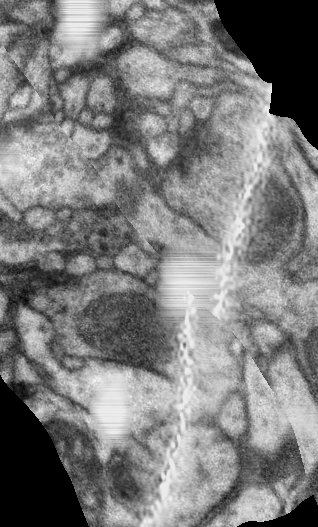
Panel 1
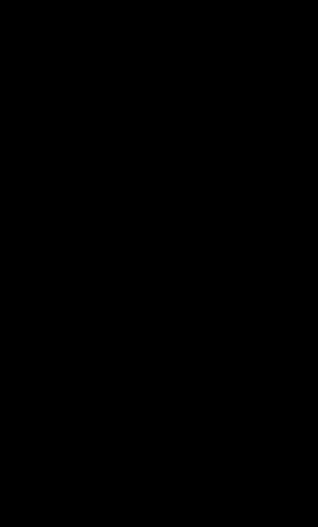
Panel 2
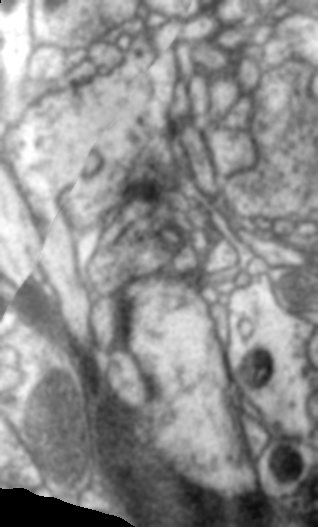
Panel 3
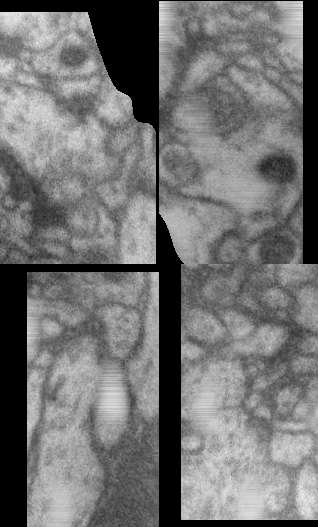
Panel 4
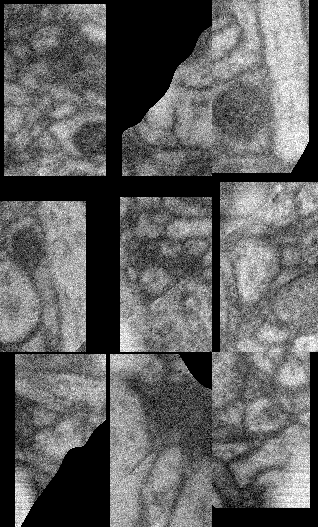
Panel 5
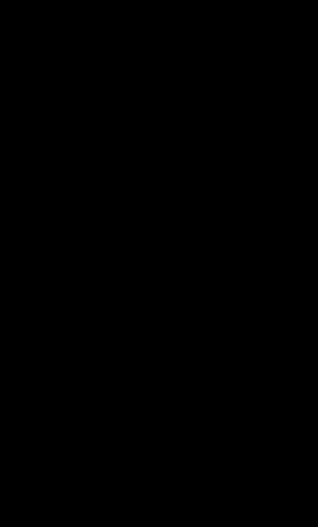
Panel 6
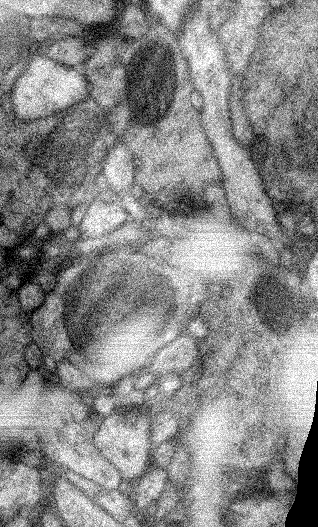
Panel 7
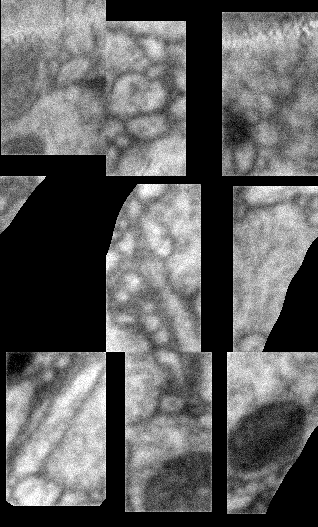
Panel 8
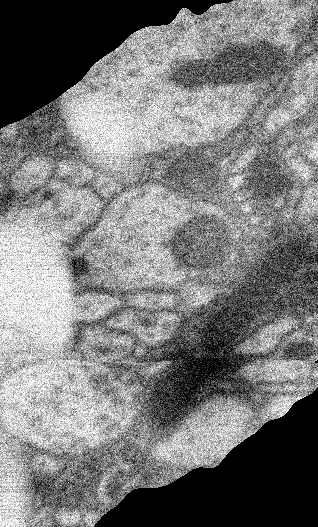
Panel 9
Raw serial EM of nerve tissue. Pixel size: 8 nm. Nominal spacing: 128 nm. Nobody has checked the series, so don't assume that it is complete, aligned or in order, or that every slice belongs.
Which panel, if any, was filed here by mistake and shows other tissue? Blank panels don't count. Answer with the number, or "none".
9

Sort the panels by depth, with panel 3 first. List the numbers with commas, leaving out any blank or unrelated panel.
3, 4, 5, 1, 8, 7

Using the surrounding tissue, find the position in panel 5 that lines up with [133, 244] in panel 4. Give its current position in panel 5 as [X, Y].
[279, 138]

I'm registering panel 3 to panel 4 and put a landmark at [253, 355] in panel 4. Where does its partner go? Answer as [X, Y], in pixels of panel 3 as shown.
[246, 17]

